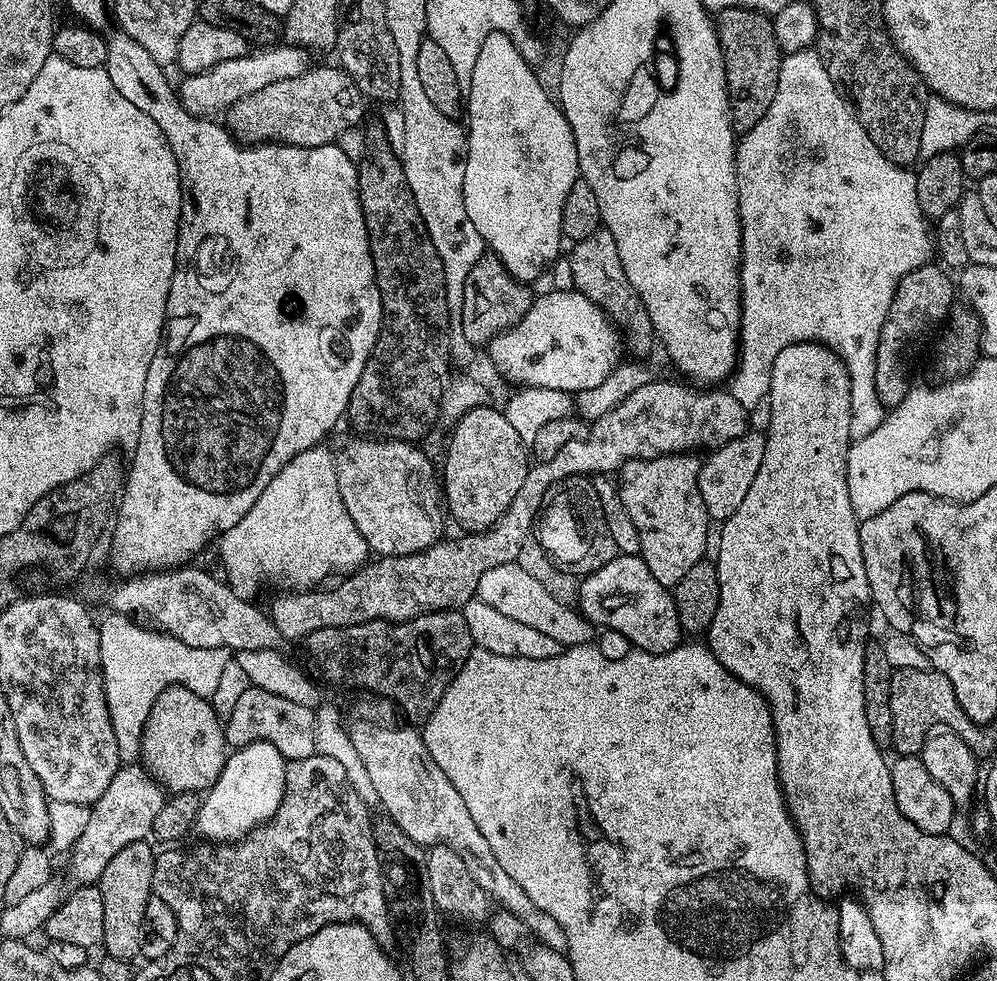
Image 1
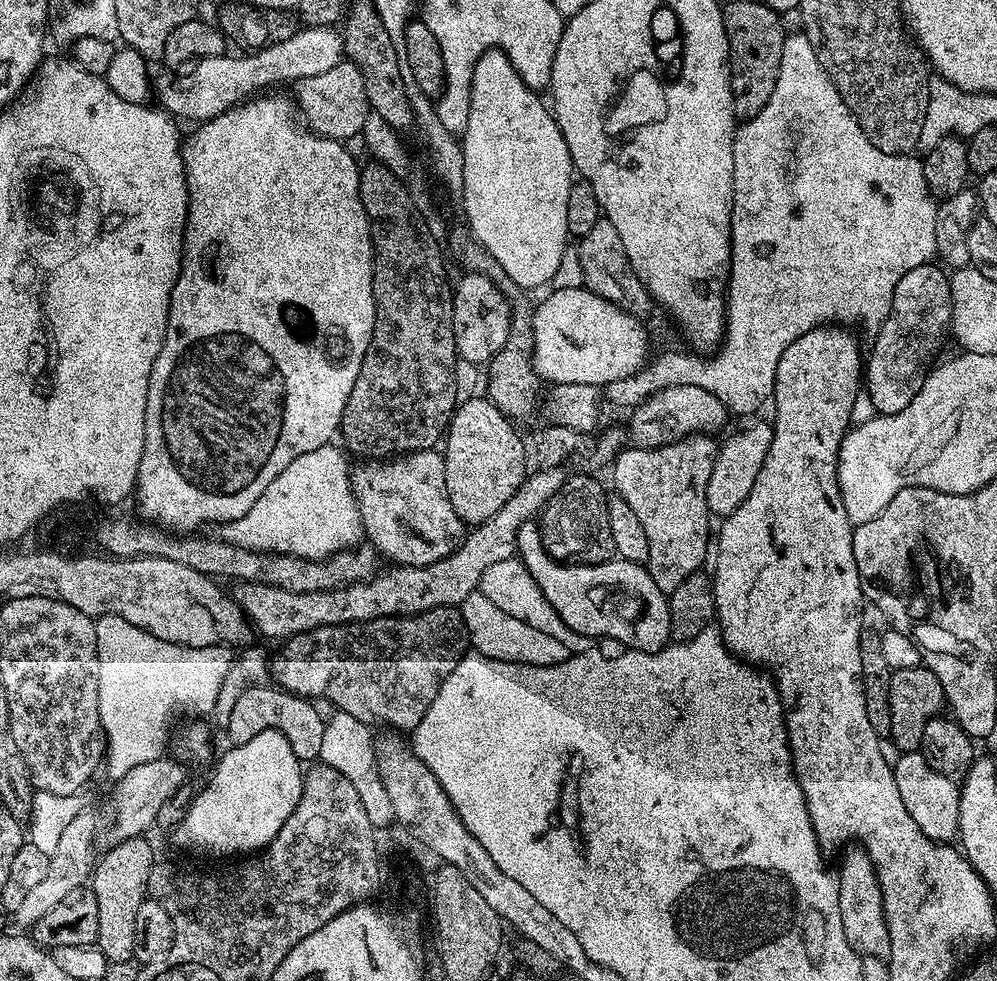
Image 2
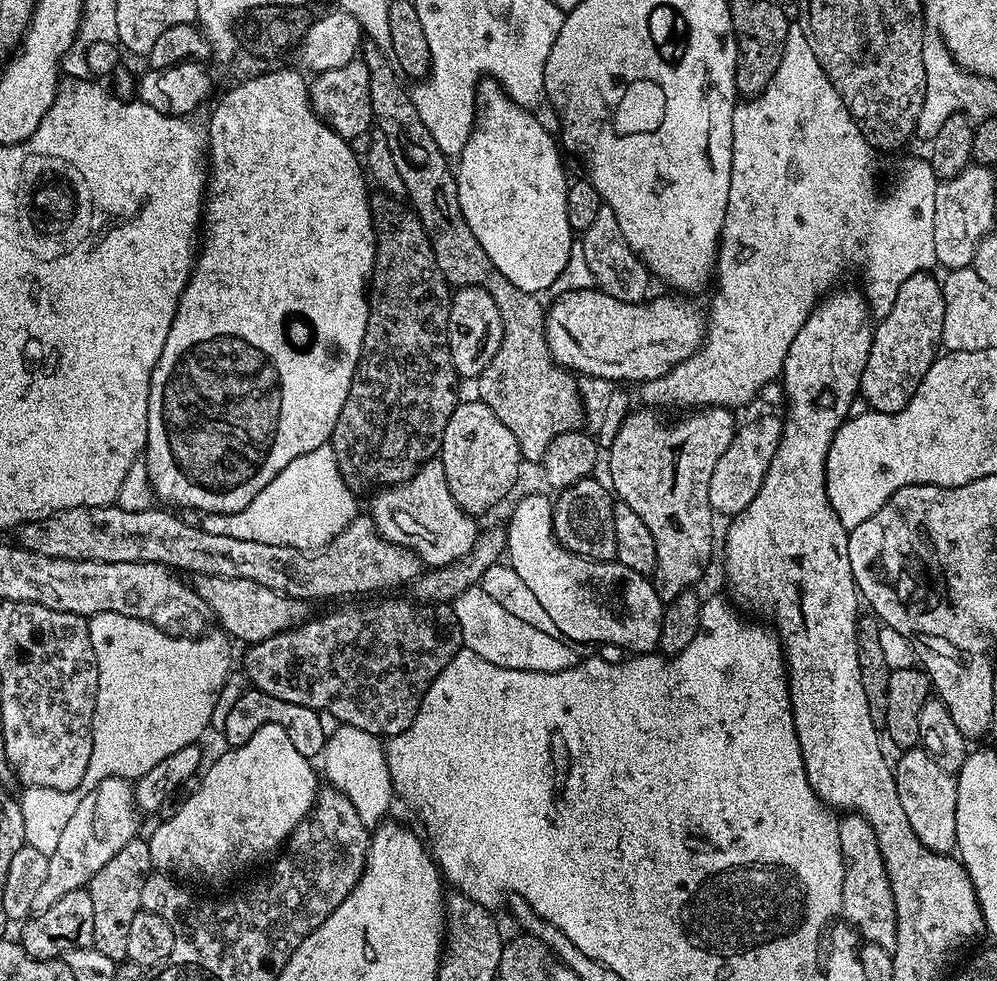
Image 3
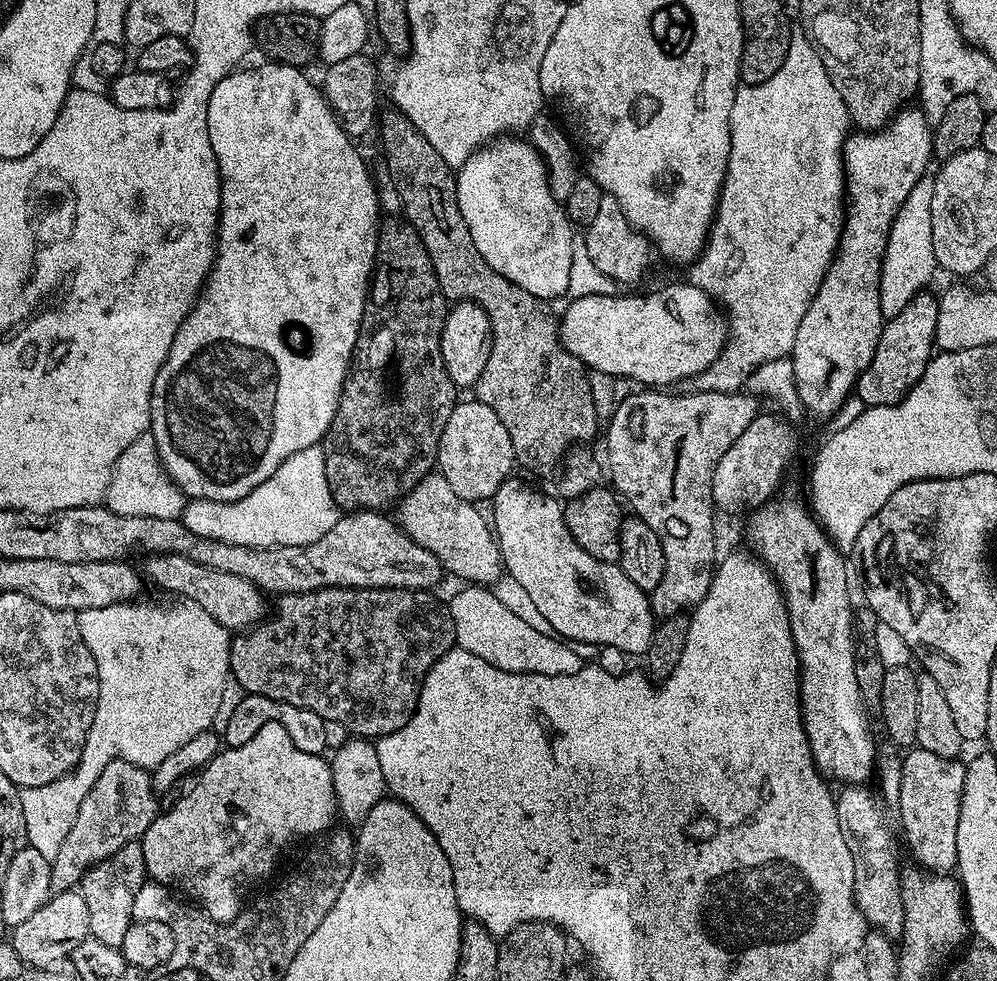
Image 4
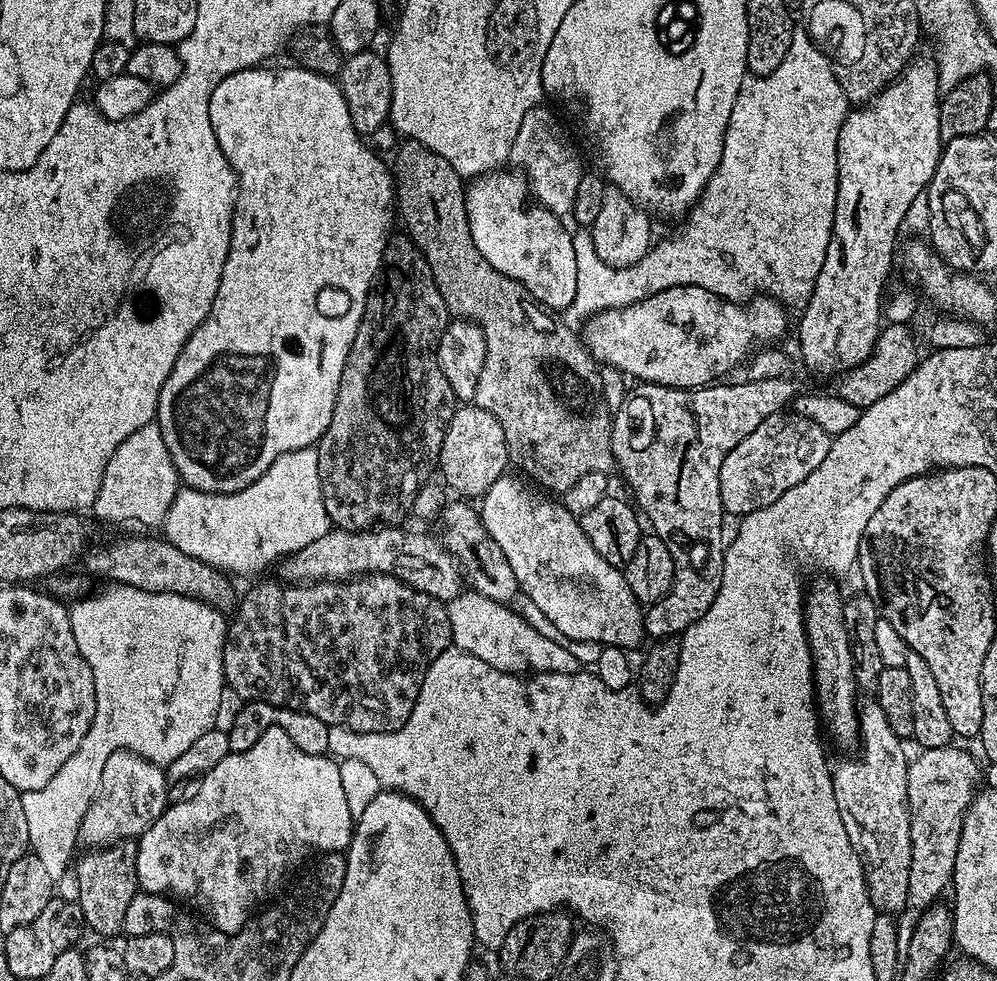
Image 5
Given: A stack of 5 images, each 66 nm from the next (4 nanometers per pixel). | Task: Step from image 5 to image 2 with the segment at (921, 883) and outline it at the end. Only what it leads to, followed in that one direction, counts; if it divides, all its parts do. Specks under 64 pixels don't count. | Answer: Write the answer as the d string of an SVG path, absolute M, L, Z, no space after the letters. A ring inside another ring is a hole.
M905 752L897 755L892 764L894 782L898 782L898 794L902 797L902 806L906 806L910 818L926 834L926 838L941 842L952 842L958 836L958 802L960 789L957 781L946 774L938 774L934 766L924 757L923 752Z

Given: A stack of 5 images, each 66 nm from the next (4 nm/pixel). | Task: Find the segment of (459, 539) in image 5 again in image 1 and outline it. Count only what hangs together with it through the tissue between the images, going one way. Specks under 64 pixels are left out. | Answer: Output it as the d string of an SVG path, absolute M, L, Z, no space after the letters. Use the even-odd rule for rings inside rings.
M356 438L360 440L348 440L340 449L334 452L334 475L338 478L338 494L342 494L343 504L346 506L346 514L354 518L356 532L366 538L369 553L377 557L382 556L409 556L415 552L421 552L437 544L445 535L444 520L446 521L446 504L442 499L442 484L438 479L438 468L432 465L432 460L415 443L406 440L381 440L379 438Z

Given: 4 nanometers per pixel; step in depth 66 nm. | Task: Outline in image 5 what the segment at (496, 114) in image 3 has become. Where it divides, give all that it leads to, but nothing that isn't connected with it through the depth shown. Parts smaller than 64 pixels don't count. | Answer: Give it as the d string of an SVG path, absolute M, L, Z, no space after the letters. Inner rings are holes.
M504 171L486 172L467 185L464 205L474 246L478 246L478 254L494 270L521 284L537 304L548 310L566 309L574 302L574 290L578 290L578 261L574 258L572 232L564 229L565 221L548 208L528 208L527 179L519 171Z

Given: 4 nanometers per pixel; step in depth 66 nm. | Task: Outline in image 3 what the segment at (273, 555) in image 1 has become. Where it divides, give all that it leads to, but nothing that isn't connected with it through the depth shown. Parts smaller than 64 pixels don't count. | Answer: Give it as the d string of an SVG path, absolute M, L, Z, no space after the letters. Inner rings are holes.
M331 443L318 446L318 450L310 450L310 454L302 454L300 460L290 462L282 474L274 477L270 483L264 487L246 506L237 512L210 512L203 517L202 527L210 530L210 534L226 534L230 538L246 538L254 542L266 542L267 544L281 544L291 548L324 548L342 530L346 530L348 523L358 515L356 508L357 493L349 488L338 470L336 455Z

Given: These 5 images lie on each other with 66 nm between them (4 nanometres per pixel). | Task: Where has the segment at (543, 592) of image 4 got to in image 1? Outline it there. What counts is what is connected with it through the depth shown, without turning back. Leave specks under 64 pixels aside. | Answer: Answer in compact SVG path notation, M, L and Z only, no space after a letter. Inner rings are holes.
M617 554L581 580L578 612L589 623L624 634L631 647L641 652L669 652L680 647L682 633L673 593L650 574L643 556Z

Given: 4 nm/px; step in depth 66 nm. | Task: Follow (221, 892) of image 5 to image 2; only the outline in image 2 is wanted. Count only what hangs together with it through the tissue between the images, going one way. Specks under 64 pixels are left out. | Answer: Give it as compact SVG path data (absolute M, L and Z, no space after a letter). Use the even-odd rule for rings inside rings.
M262 730L250 742L227 750L220 761L215 761L212 777L193 798L176 828L177 846L200 856L244 858L259 853L282 830L302 794L302 762L280 732Z

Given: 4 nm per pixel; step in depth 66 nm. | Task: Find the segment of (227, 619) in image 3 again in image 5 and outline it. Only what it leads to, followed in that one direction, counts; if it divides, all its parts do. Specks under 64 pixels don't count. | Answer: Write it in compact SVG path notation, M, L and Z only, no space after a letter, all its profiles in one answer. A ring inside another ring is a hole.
M124 536L121 540L100 544L97 548L89 547L82 557L82 564L94 575L105 576L108 582L116 586L158 594L178 594L191 600L200 600L214 610L228 610L233 607L232 584L228 581L231 579L225 573L190 554L182 554L178 546L157 536Z

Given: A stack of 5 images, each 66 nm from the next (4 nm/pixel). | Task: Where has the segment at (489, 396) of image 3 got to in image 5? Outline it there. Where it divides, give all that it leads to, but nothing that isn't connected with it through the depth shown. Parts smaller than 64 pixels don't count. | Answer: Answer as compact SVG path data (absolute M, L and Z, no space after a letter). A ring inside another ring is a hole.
M405 139L403 143L396 152L394 163L398 216L404 219L408 227L405 228L406 235L416 243L418 250L422 250L422 258L426 258L426 266L430 266L434 286L438 286L438 294L442 294L442 302L446 302L449 313L453 317L472 321L486 338L486 362L482 365L482 375L478 377L474 402L482 410L494 414L502 425L511 467L521 468L516 470L529 481L537 480L532 482L541 489L549 488L544 489L549 493L557 494L568 492L570 486L582 478L582 474L611 473L616 468L612 453L614 412L608 408L603 397L601 365L593 358L583 339L577 333L575 336L563 319L555 320L552 317L555 315L537 304L521 284L494 270L494 266L490 266L482 254L478 254L464 205L466 184L454 166L417 140Z

